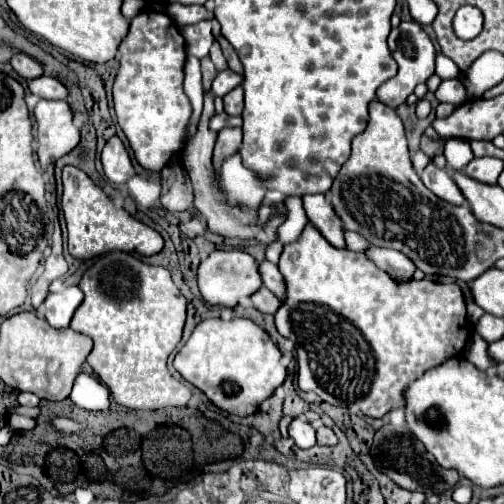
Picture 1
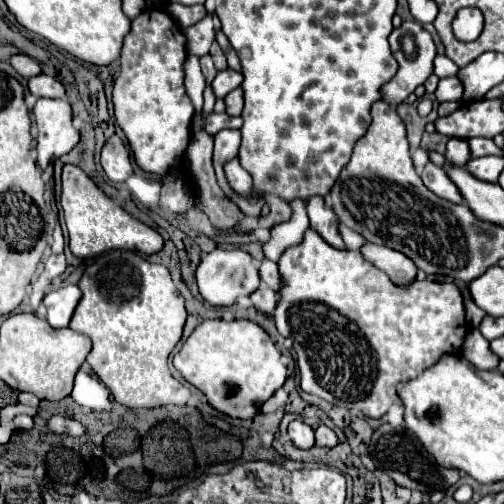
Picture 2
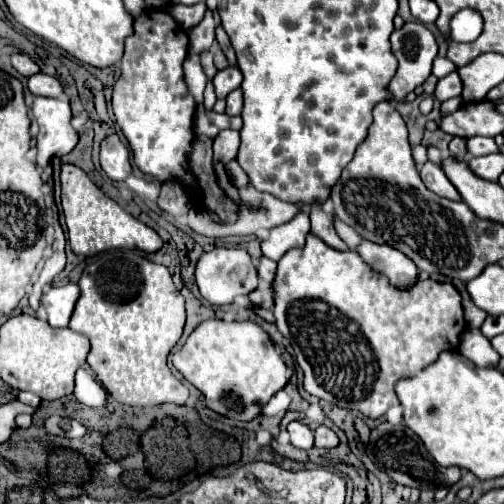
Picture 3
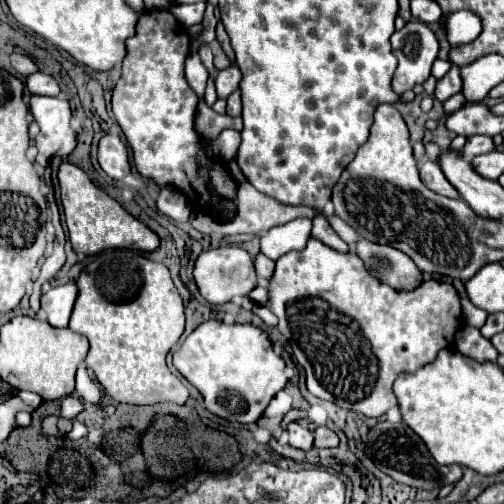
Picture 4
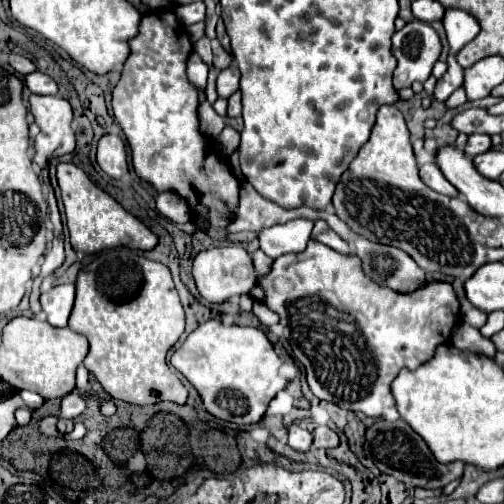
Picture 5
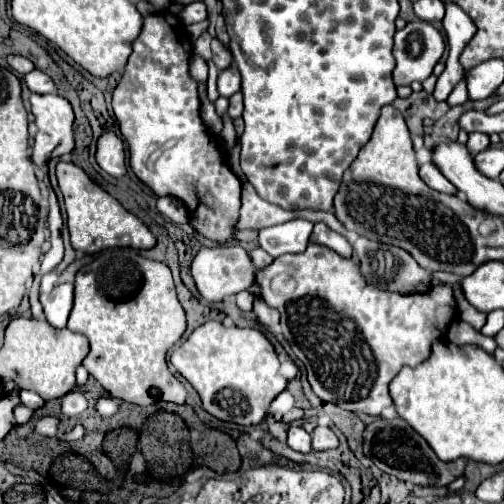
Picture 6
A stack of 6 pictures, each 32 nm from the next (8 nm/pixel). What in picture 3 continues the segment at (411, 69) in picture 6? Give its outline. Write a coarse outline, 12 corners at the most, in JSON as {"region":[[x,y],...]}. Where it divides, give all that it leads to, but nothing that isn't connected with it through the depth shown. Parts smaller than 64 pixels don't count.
{"region":[[406,22],[390,36],[400,102],[432,72],[434,34]]}

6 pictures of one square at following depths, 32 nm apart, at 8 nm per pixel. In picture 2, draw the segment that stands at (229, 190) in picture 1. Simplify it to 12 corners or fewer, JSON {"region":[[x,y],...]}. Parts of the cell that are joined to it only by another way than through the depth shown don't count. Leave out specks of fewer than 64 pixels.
{"region":[[238,158],[224,164],[228,184],[240,196],[254,190],[252,176]]}

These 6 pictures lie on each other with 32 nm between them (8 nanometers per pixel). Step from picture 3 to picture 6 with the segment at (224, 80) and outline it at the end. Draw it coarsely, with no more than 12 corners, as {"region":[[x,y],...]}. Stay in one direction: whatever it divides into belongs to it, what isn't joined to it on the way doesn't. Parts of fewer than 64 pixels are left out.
{"region":[[234,64],[220,72],[220,96],[240,90],[240,70]]}

